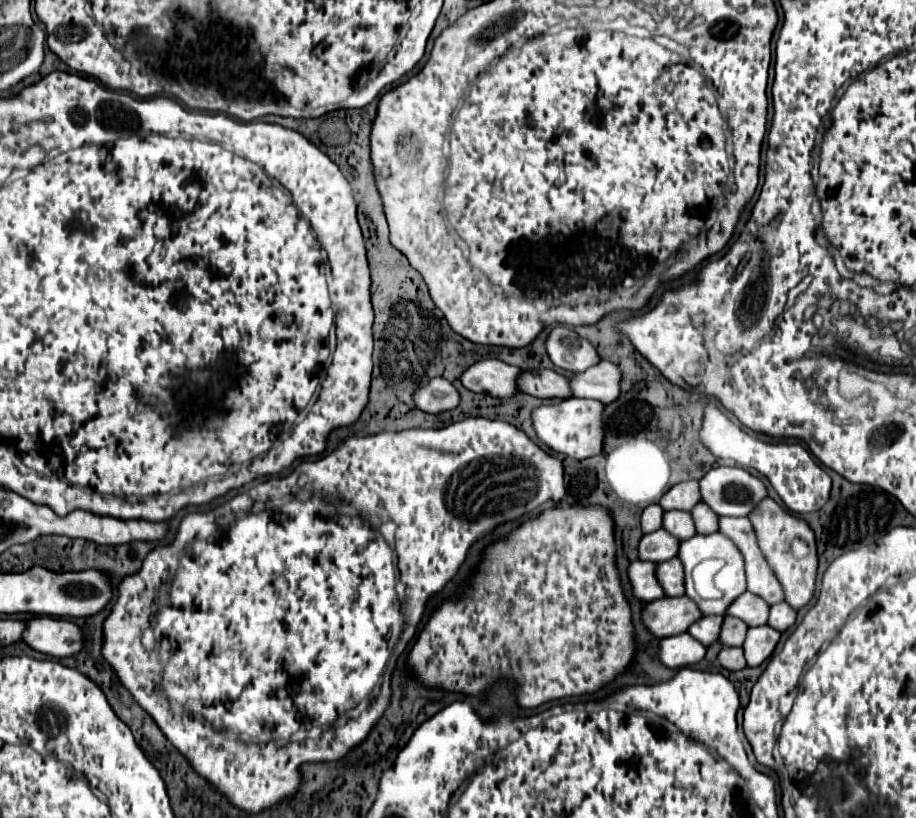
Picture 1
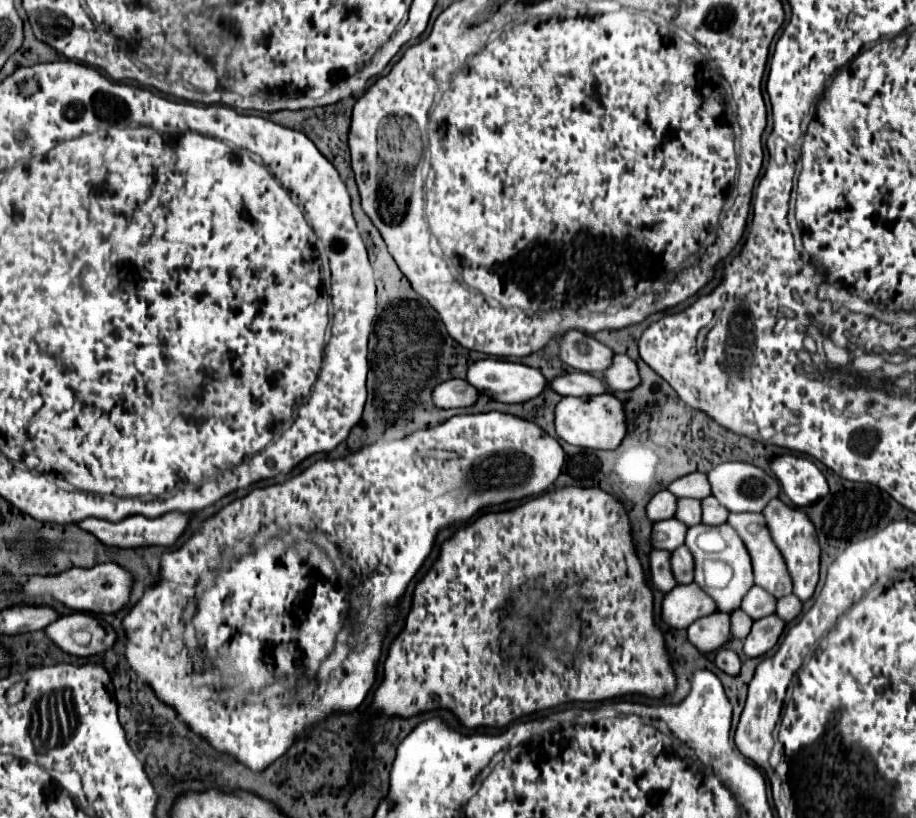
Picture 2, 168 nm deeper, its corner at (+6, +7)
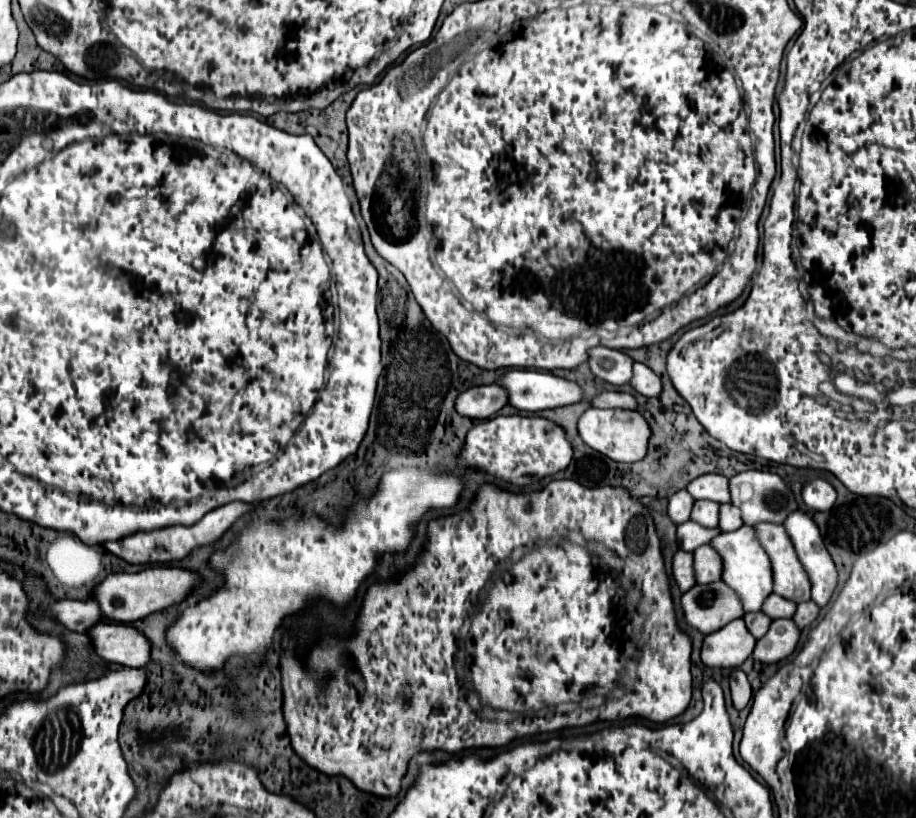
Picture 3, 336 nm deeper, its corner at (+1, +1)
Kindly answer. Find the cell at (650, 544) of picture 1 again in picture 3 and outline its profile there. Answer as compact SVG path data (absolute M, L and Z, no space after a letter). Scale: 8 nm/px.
M692 520L678 526L678 540L686 552L694 552L698 546L710 544L712 538L716 538L718 534L720 534L718 528L704 528Z

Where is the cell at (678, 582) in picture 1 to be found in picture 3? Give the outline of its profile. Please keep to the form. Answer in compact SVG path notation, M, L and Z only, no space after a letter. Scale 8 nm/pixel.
M700 546L694 550L694 570L698 584L716 582L722 578L722 558L712 546Z

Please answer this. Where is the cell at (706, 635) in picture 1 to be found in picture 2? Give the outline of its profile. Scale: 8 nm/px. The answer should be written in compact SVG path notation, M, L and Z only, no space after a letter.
M713 612L709 616L697 618L687 628L689 642L699 652L713 652L719 650L729 640L729 614Z

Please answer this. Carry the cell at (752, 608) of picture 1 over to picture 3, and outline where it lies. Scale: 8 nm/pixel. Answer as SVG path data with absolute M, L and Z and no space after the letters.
M770 594L762 606L762 610L772 618L792 618L794 612L796 612L796 602L790 602L790 600L784 600L782 596L778 594Z

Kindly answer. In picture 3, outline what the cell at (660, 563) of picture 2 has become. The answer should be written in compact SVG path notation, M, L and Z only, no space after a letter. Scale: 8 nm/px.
M678 550L672 562L672 574L674 580L678 582L680 590L686 592L696 584L696 576L694 576L694 554L692 552L684 552Z

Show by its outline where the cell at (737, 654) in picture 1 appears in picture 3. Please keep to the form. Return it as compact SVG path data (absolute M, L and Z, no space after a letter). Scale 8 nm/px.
M740 668L732 670L732 674L730 674L730 690L732 690L734 708L744 710L746 704L750 702L750 698L752 698L752 688L750 688L746 674Z

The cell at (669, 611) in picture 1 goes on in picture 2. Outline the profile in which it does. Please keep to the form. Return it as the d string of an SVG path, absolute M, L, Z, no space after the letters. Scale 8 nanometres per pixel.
M687 584L687 586L675 586L669 594L665 594L661 602L661 618L667 626L671 628L687 628L693 624L697 618L707 616L709 612L715 612L715 602L697 586L697 584Z

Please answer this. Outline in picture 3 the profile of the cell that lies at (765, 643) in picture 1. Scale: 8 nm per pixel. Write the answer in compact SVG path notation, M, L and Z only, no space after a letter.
M774 620L764 638L758 640L754 650L754 660L764 664L774 664L788 658L800 640L800 628L794 620Z

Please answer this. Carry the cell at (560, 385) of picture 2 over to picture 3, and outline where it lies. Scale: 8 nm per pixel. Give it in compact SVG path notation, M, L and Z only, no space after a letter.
M602 392L592 402L596 408L622 408L622 410L636 410L638 402L628 392Z

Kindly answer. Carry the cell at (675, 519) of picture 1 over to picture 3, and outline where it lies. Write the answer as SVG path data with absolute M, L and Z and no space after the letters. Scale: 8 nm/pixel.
M698 500L694 504L692 510L692 520L708 526L708 528L716 528L718 526L718 518L720 518L720 504L712 502L712 500Z

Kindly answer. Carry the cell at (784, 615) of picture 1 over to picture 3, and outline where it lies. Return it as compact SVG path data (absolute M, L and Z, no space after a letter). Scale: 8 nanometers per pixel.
M812 600L810 602L802 602L802 604L798 604L798 610L794 614L794 622L800 628L806 628L818 618L818 614L820 614L820 606L816 602L812 602Z

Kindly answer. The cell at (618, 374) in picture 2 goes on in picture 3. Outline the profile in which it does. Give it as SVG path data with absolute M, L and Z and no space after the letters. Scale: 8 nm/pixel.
M634 364L634 378L630 382L644 396L658 396L662 392L662 380L644 364Z

